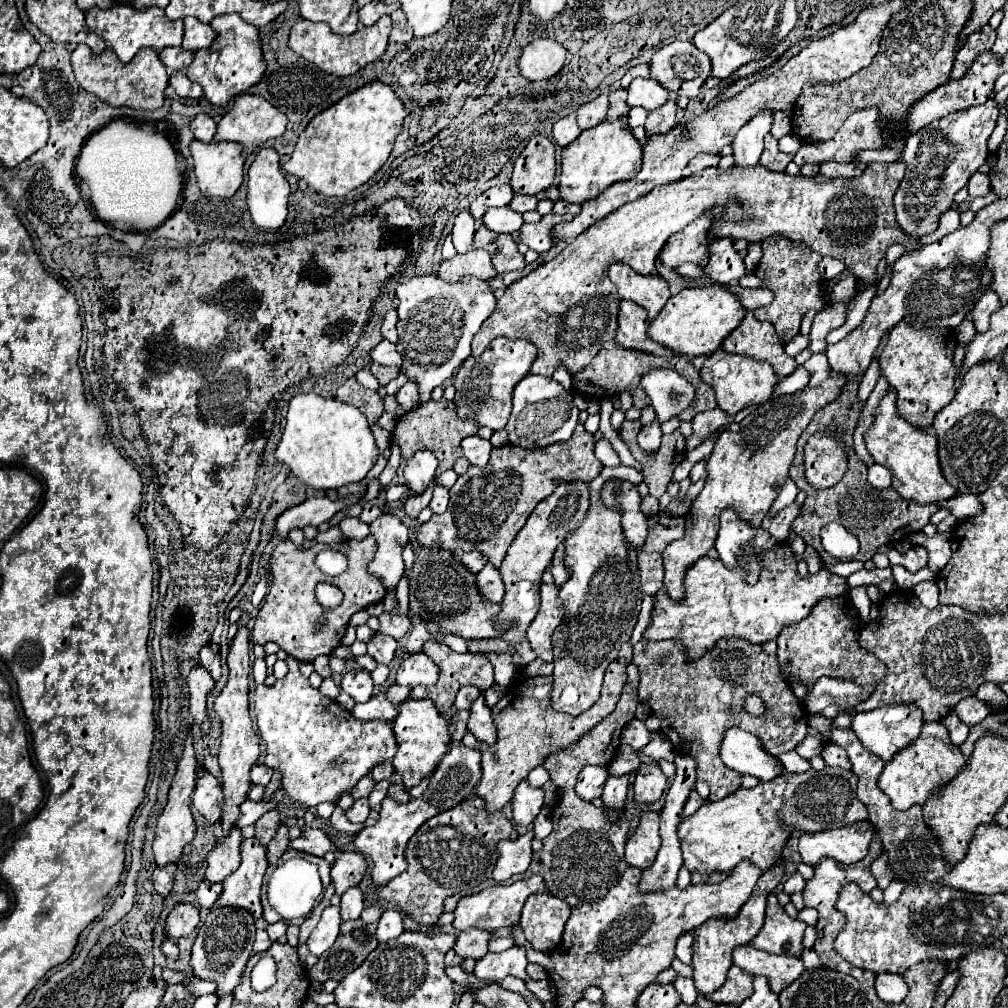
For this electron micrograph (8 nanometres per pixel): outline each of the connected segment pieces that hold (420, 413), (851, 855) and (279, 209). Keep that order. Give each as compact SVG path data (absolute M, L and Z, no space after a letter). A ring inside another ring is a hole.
M428 400L426 404L422 404L418 410L404 414L398 424L396 424L396 432L394 432L394 442L402 448L402 456L408 460L410 456L414 456L414 452L428 448L436 454L438 458L438 470L436 474L446 472L448 468L454 466L454 462L462 456L462 448L460 442L470 436L470 434L478 434L480 426L474 424L474 420L462 420L458 418L454 404L448 400Z
M870 822L850 824L838 830L802 834L800 836L800 856L804 864L816 866L822 858L834 858L842 864L854 864L868 854L874 828Z
M272 148L260 150L248 172L248 196L246 196L254 224L264 230L280 228L288 216L288 198L290 198L290 184L286 182L280 170L280 154Z

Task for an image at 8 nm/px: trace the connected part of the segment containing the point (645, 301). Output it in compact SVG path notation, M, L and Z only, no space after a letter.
M620 262L612 264L608 274L610 274L610 280L618 286L620 298L632 300L632 302L640 304L642 308L646 308L650 320L654 320L658 316L658 312L670 298L668 282L658 274L642 276Z

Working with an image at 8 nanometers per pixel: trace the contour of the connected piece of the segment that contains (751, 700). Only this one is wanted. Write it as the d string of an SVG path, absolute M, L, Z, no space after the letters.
M746 696L744 700L744 710L752 716L762 716L762 712L766 710L764 708L764 702L760 700L760 696Z

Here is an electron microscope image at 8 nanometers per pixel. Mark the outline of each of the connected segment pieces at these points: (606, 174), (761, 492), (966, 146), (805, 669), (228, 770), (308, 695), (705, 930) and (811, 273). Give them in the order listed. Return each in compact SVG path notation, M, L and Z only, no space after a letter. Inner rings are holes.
M622 120L600 122L594 128L584 130L572 144L562 150L562 170L560 170L560 198L574 204L584 204L596 198L602 190L630 178L642 166L642 146L632 136L630 130L622 128Z
M830 376L820 386L806 386L794 394L776 396L764 404L760 404L752 414L748 414L740 422L740 432L724 430L716 442L714 452L710 454L706 468L708 478L704 490L694 500L688 516L686 516L686 530L680 540L674 540L664 550L664 588L672 600L682 600L684 596L684 576L690 564L696 564L698 558L706 556L716 542L718 534L718 518L720 512L726 508L734 508L742 520L746 520L752 528L760 528L764 516L768 514L774 498L782 490L788 468L794 460L796 442L800 434L810 424L812 416L824 408L826 404L834 402L846 384L846 376Z
M990 98L982 106L966 108L962 112L952 112L950 116L944 116L942 120L934 120L934 124L930 124L930 128L922 128L918 134L908 138L906 148L904 148L904 162L908 164L908 168L906 168L904 180L898 186L898 192L894 194L896 222L906 234L924 236L924 234L932 234L938 228L940 216L944 212L948 212L950 206L954 204L954 194L962 186L966 186L968 178L988 158L986 142L988 142L988 138L990 138L990 134L992 134L992 130L996 126L996 118L998 118L998 104Z
M826 598L818 602L810 616L790 628L784 628L778 636L778 662L784 680L800 680L806 690L820 676L844 678L858 684L878 684L886 672L886 666L858 644L858 612L842 598Z
M240 628L228 654L228 684L222 694L216 696L214 710L222 720L222 744L220 744L220 770L222 770L222 788L224 788L224 806L222 806L222 832L224 838L236 826L240 818L240 804L248 798L250 792L250 768L260 756L260 738L254 730L250 712L248 712L248 676L250 676L250 646L248 646L248 628Z
M286 660L290 672L274 686L260 684L254 692L254 714L258 730L266 742L266 766L282 774L282 790L304 808L320 802L338 802L344 792L352 792L362 776L374 766L392 760L396 740L392 722L354 720L336 700L314 690L298 672L298 660Z
M776 864L772 866L770 870L766 870L758 884L754 886L754 892L750 896L750 900L740 908L738 916L736 918L730 918L730 920L718 920L718 918L712 918L708 922L704 922L700 928L696 928L692 934L694 934L694 956L692 956L692 968L694 968L694 984L696 984L696 990L698 994L702 996L710 996L712 992L718 990L718 986L722 986L726 982L726 972L728 968L732 966L732 950L738 948L738 946L744 946L748 944L750 940L754 940L756 932L762 928L764 924L764 916L766 916L766 896L780 884L784 876L784 866L782 864Z
M770 236L770 240L764 240L762 250L764 256L754 274L764 278L764 286L774 292L774 302L766 308L756 308L754 316L762 322L770 322L782 344L788 344L800 332L802 316L812 308L822 310L826 306L820 292L822 276L818 272L818 262L822 256L818 256L818 252L810 252L810 248L802 248L802 244L790 244L790 240L782 240L782 236Z

